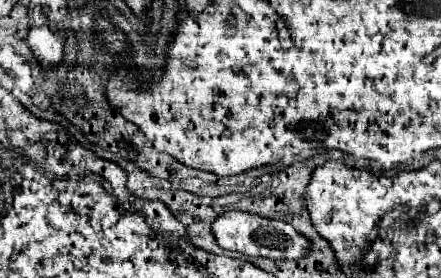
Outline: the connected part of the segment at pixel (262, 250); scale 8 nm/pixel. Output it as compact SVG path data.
M226 211L212 223L212 235L222 249L240 251L248 257L270 257L270 259L300 259L308 253L308 241L296 233L296 229L278 219L266 219L244 211Z

